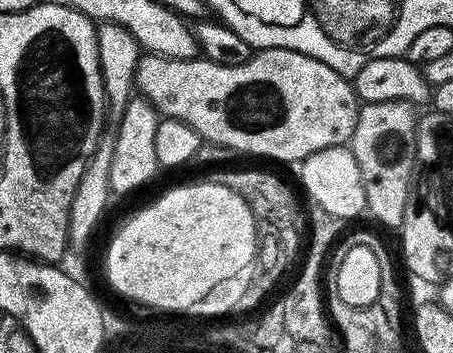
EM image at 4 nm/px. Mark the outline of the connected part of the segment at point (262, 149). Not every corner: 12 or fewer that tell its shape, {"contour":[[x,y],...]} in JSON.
{"contour":[[284,46],[142,55],[136,91],[202,141],[306,160],[352,141],[353,85]]}

